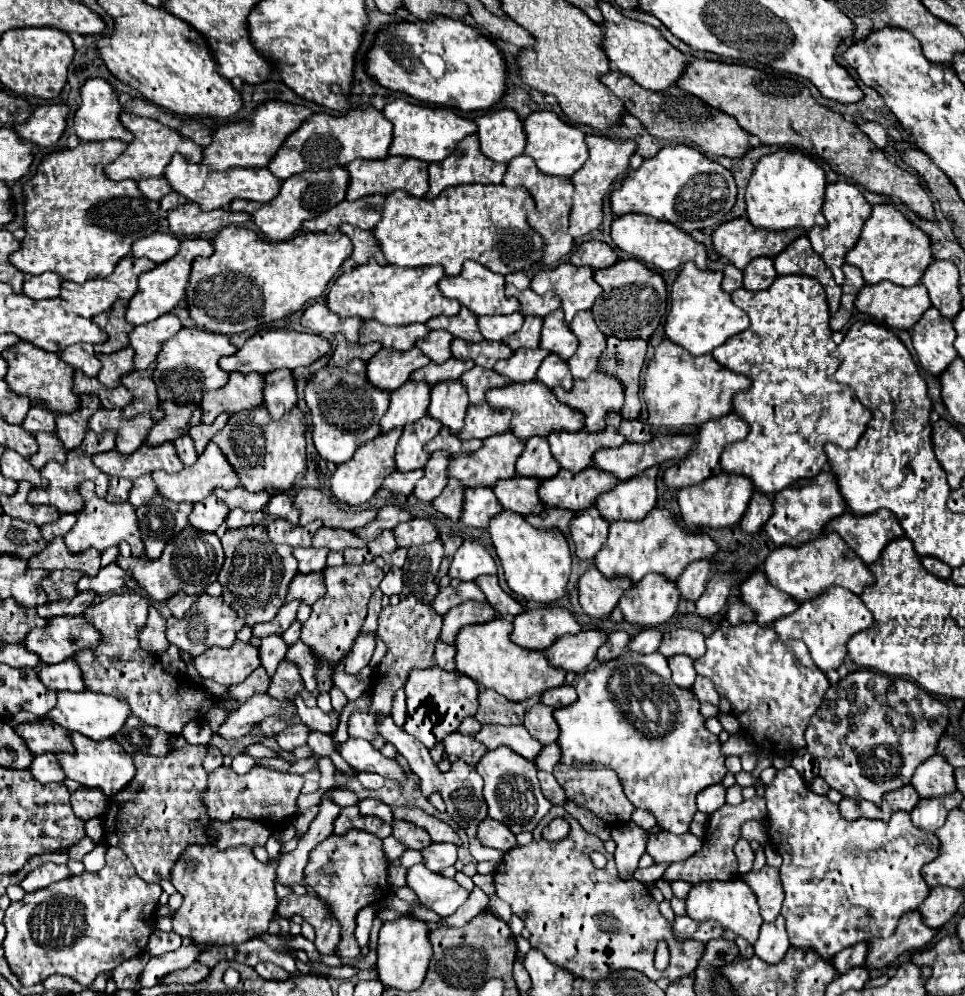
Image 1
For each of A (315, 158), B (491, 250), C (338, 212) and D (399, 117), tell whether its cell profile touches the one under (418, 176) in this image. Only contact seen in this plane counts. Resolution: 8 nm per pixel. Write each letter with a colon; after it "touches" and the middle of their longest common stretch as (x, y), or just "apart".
A: touches (367, 159)
B: touches (406, 191)
C: touches (364, 196)
D: touches (409, 158)

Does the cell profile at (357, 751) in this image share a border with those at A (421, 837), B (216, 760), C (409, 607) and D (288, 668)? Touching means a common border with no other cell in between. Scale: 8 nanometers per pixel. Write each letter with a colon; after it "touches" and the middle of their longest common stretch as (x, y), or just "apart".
A: apart
B: apart
C: touches (366, 741)
D: apart

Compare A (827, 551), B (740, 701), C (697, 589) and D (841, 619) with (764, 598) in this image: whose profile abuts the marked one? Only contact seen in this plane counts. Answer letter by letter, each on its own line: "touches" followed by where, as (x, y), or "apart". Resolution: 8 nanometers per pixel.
A: touches (777, 587)
B: touches (761, 625)
C: apart
D: touches (789, 613)

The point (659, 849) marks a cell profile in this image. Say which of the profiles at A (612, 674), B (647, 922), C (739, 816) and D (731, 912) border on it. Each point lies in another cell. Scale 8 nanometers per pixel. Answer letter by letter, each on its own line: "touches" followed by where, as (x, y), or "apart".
A: touches (675, 833)
B: apart
C: touches (690, 856)
D: apart

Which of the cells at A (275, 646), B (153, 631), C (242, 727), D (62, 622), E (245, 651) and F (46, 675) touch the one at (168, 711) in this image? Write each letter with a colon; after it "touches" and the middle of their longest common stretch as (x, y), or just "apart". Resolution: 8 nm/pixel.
A: touches (266, 670)
B: touches (141, 631)
C: touches (246, 700)
D: touches (97, 630)
E: touches (246, 678)
F: touches (81, 672)

